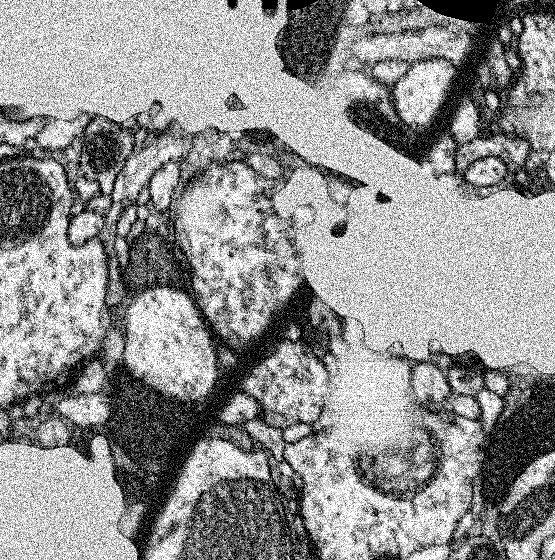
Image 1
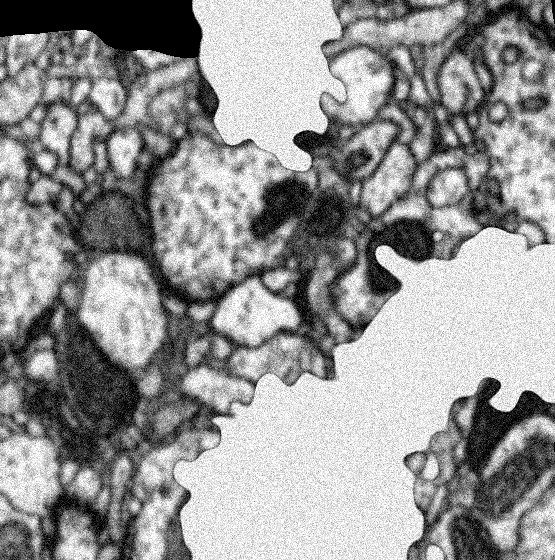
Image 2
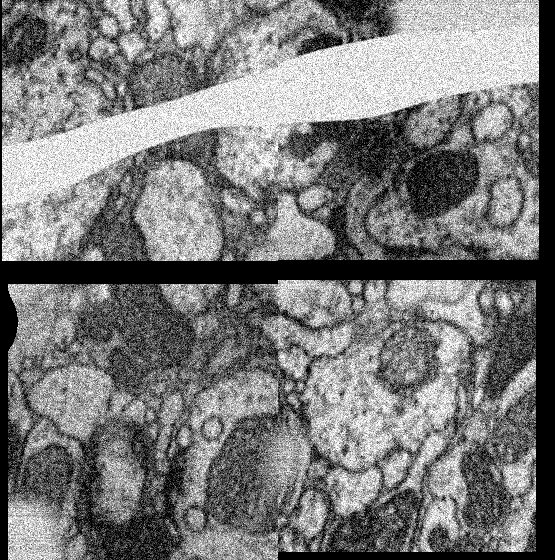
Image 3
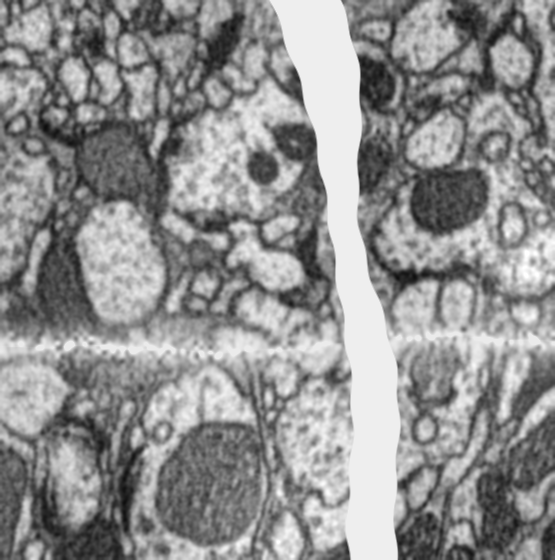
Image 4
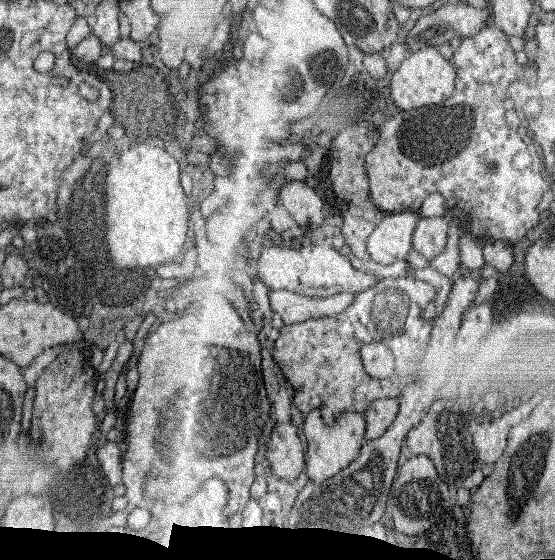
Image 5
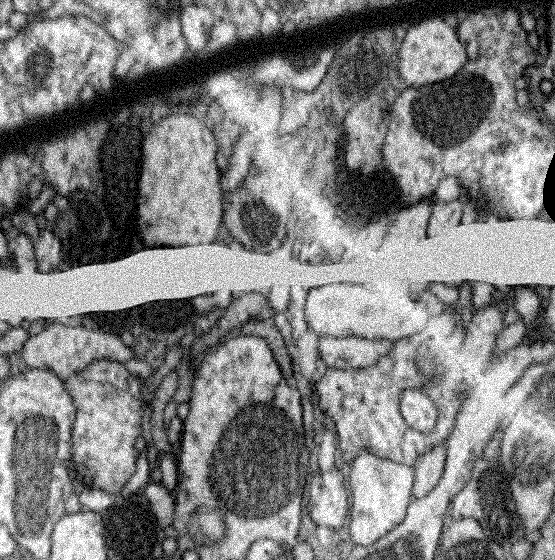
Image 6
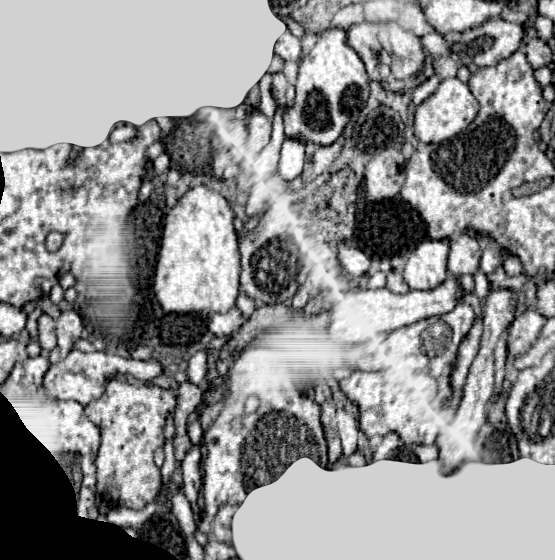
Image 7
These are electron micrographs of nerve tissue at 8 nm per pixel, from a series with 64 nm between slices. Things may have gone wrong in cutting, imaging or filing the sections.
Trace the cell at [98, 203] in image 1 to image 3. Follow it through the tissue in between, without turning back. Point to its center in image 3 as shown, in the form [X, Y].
[131, 44]

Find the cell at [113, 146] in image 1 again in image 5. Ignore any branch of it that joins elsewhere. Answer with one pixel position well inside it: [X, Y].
[106, 29]

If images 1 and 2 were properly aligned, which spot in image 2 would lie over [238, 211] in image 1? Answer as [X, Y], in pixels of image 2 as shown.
[196, 171]

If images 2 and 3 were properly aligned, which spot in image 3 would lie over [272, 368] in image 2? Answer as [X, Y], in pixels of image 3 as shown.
[299, 299]

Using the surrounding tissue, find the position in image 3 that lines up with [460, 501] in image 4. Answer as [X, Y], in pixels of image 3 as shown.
[443, 478]

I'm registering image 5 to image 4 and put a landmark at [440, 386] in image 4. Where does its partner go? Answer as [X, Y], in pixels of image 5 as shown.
[395, 321]

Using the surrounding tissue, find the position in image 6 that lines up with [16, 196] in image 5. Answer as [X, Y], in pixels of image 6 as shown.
[46, 151]

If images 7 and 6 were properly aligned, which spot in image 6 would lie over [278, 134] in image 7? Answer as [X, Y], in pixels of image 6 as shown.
[261, 71]

